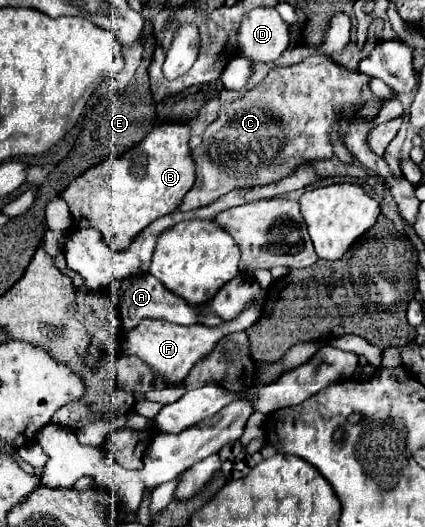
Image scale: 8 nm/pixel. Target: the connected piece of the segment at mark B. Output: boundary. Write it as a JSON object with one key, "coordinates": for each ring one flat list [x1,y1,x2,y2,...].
{"coordinates":[[163,122,123,156,101,162,75,178,61,192,73,220,77,224,91,224,105,236,107,244,125,250,145,226,161,216,173,214,183,196,191,190,195,182,195,164,191,160,189,138,191,128,187,124]]}

